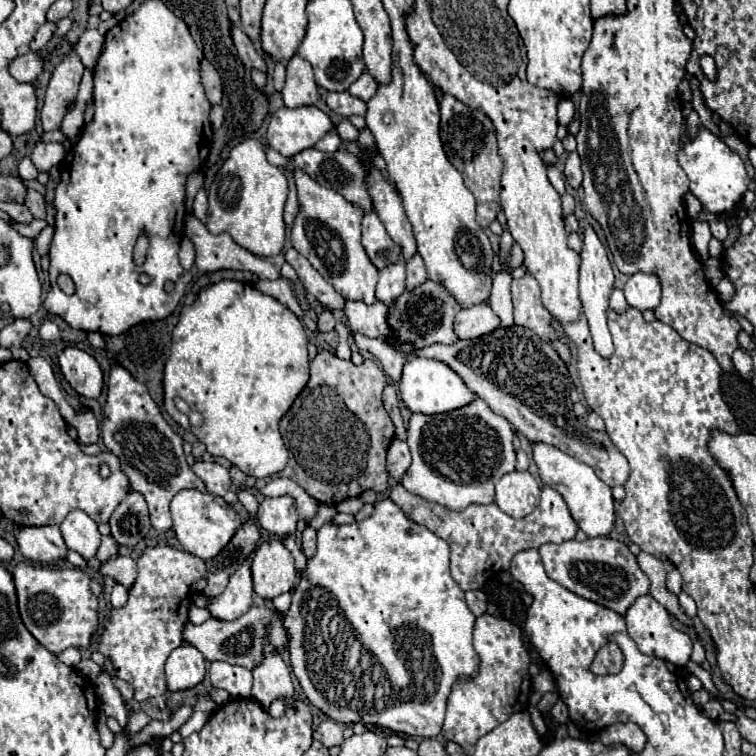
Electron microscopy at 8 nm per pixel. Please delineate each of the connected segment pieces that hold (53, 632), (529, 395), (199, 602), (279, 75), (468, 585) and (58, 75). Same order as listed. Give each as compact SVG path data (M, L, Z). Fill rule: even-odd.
M22 562L14 570L14 584L18 592L18 610L28 632L52 654L60 654L68 646L86 648L94 630L98 628L98 598L88 588L90 578L76 570L54 570L40 564Z
M346 300L344 302L344 314L348 320L348 326L352 332L362 334L366 338L382 338L388 342L394 350L404 352L410 356L424 356L434 358L450 366L464 384L488 406L504 416L518 434L526 436L532 442L546 442L552 444L566 454L574 456L576 460L582 460L588 464L602 482L608 486L622 486L630 476L630 464L626 456L612 444L610 436L606 432L596 432L578 422L578 418L572 412L572 400L570 390L572 382L568 378L568 370L556 350L548 346L548 342L540 340L536 332L512 326L512 328L498 328L486 336L474 338L474 340L458 340L454 344L430 344L424 348L414 348L412 344L396 344L392 328L388 324L388 312L390 308L382 302L364 304L358 300Z
M244 560L242 566L230 576L230 582L222 594L214 598L198 594L194 596L194 606L208 608L212 618L230 622L248 612L248 608L252 606L252 596L254 596L252 570L250 570L250 562Z
M277 62L275 67L275 72L273 75L273 82L274 87L277 92L281 92L284 84L285 84L285 77L286 77L286 65L284 62Z
M396 484L392 488L390 498L406 512L408 518L412 518L414 522L422 526L428 526L436 536L444 538L450 544L452 578L462 590L482 588L492 574L506 570L510 566L510 560L514 554L522 550L530 550L530 548L540 548L546 542L560 544L560 542L572 540L578 532L578 524L570 516L570 510L564 498L550 486L542 488L542 498L538 508L520 520L504 514L494 502L486 506L472 504L464 512L456 512L440 504L432 504L416 494L410 494L402 484Z
M74 50L54 68L54 74L52 74L48 90L46 90L46 100L44 100L44 106L40 112L42 128L46 132L60 128L62 118L66 116L68 108L76 100L82 72L84 72L84 66L82 66L80 58L76 58Z

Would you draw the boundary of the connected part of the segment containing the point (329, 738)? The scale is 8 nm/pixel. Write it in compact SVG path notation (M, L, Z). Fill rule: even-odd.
M324 720L316 730L314 730L314 738L318 742L322 742L326 748L332 746L340 746L342 744L342 726L338 726L338 722L334 720Z

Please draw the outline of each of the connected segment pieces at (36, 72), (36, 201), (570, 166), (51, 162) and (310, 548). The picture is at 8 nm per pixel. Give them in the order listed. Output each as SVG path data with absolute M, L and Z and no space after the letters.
M28 52L24 56L18 56L14 62L10 62L10 74L18 82L32 82L42 74L44 60L46 56L42 56L40 52Z
M28 190L28 198L24 202L28 210L32 212L34 218L46 218L46 206L44 206L44 196L36 190Z
M572 152L566 160L566 168L564 168L564 176L566 176L566 182L572 186L572 188L580 188L582 184L582 170L580 170L580 158L576 152Z
M38 142L34 152L32 152L32 162L40 172L48 172L52 166L60 164L66 154L64 144L54 144L54 142Z
M306 526L306 530L302 532L302 550L306 558L312 558L312 554L316 552L316 530L310 526Z

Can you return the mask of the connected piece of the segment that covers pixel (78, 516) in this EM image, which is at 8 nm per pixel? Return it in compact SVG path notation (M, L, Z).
M72 510L60 524L60 530L70 550L78 552L86 560L96 556L96 550L100 546L100 532L98 524L86 512Z

